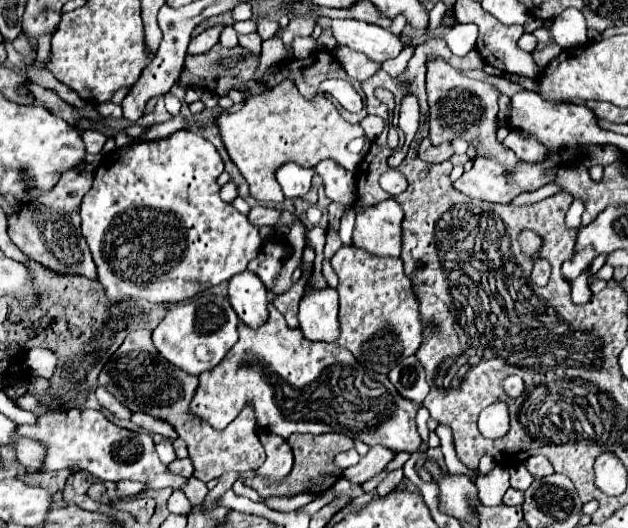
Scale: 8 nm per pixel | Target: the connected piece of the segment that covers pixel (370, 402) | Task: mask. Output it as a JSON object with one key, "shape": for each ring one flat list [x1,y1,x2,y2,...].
{"shape":[[269,293,267,323,257,331,241,323,239,341,227,351,223,361,215,369,199,375,199,387,193,397,193,413,205,419,213,429,221,431,241,413,247,403,251,403,255,407,257,423,265,431,271,431,283,439,293,433,345,433,353,439,367,443,369,447,385,445,395,451,417,453,421,437,417,433,415,413,419,405,413,405,413,401,405,401,403,397,399,397,397,389,387,379,387,375,373,373,359,365,349,349,341,345,311,343,303,337,301,329,287,327,285,317,271,305,271,299,273,295]]}

